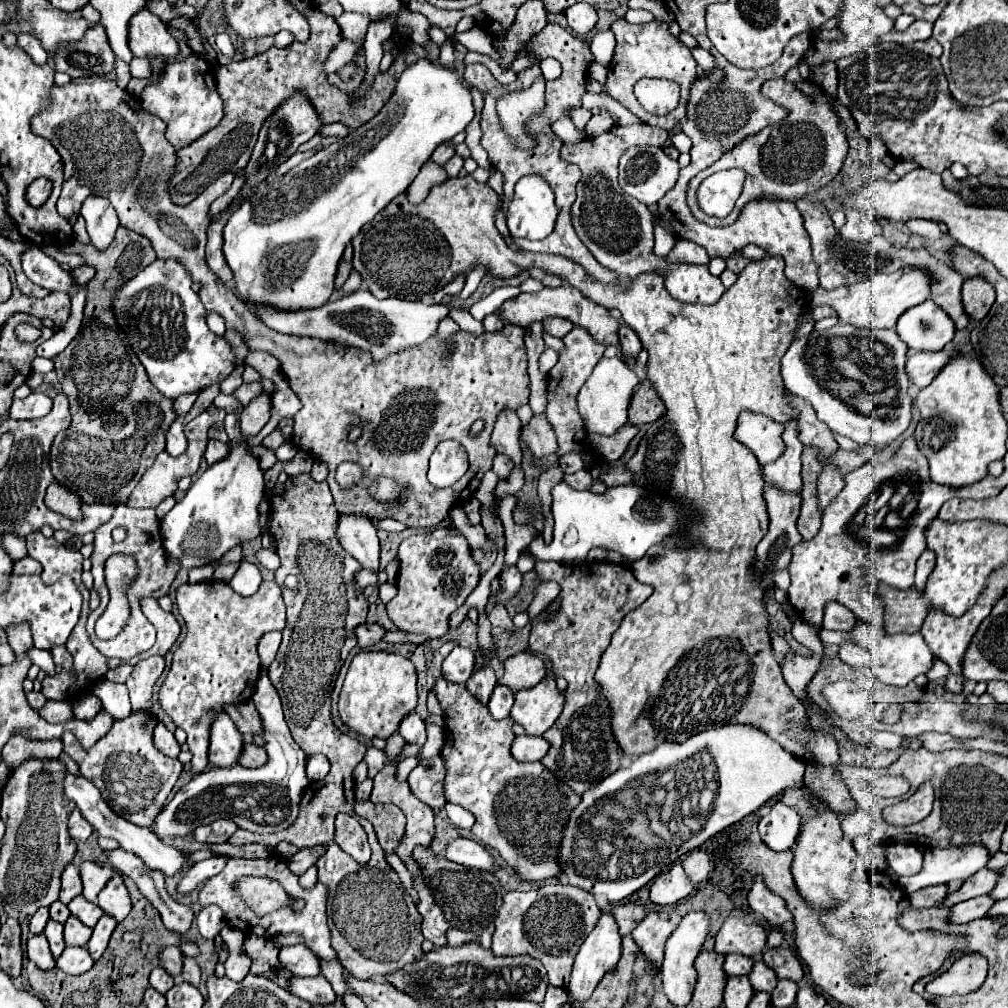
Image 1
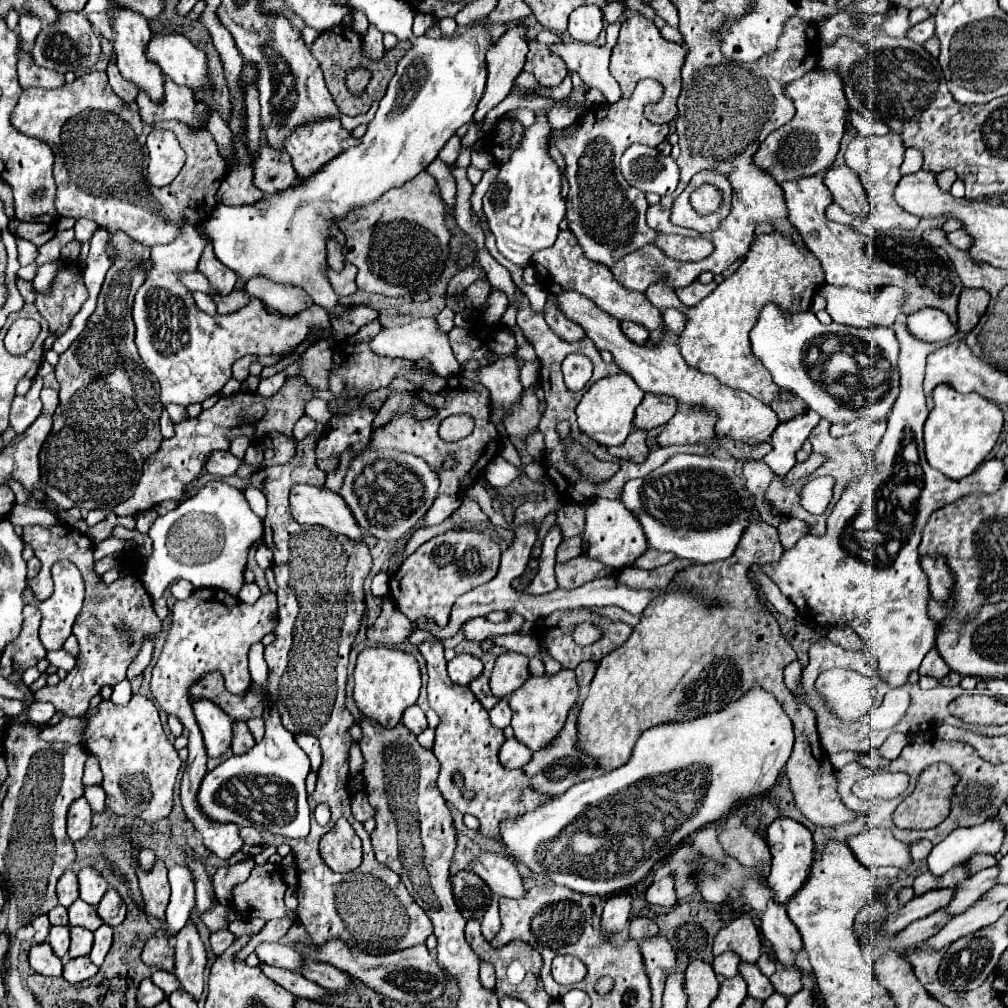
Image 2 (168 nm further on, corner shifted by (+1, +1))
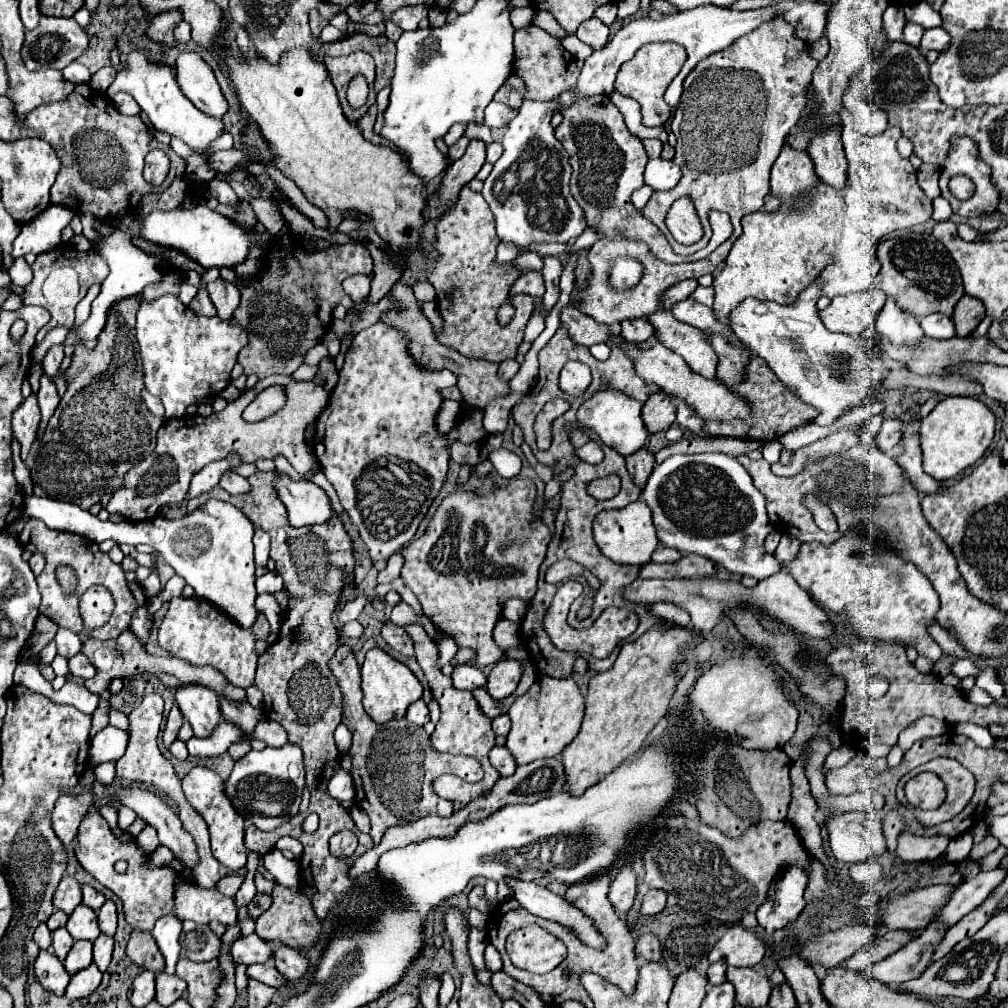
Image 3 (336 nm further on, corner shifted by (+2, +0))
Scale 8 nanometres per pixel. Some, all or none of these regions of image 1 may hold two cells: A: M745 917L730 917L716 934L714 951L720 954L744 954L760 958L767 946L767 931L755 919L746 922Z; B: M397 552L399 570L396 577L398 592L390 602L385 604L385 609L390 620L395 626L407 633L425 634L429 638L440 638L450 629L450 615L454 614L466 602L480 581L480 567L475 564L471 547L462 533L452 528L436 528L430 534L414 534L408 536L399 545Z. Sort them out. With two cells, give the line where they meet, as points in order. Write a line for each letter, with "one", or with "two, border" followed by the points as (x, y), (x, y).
A: one
B: one

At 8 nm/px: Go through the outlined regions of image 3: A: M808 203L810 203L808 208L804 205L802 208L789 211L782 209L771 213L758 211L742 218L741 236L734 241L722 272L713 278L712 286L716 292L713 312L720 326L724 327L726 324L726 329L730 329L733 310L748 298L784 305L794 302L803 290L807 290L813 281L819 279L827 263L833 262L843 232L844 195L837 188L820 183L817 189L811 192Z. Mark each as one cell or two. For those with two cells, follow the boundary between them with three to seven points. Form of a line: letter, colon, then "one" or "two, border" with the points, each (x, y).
A: one

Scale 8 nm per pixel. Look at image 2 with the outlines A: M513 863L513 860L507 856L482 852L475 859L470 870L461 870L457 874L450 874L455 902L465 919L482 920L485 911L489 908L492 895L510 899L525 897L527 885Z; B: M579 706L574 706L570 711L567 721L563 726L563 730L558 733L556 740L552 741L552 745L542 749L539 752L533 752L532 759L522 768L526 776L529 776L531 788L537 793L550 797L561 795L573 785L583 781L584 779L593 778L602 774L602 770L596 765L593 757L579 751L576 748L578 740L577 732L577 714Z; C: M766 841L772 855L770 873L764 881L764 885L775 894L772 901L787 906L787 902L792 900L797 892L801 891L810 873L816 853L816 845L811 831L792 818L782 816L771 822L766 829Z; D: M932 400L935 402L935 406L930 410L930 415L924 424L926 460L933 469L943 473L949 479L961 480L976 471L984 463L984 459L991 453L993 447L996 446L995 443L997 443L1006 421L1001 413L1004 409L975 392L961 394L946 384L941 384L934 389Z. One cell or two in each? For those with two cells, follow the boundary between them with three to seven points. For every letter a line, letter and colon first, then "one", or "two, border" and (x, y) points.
A: two, border (470, 870), (489, 888), (491, 895)
B: one
C: one
D: one

